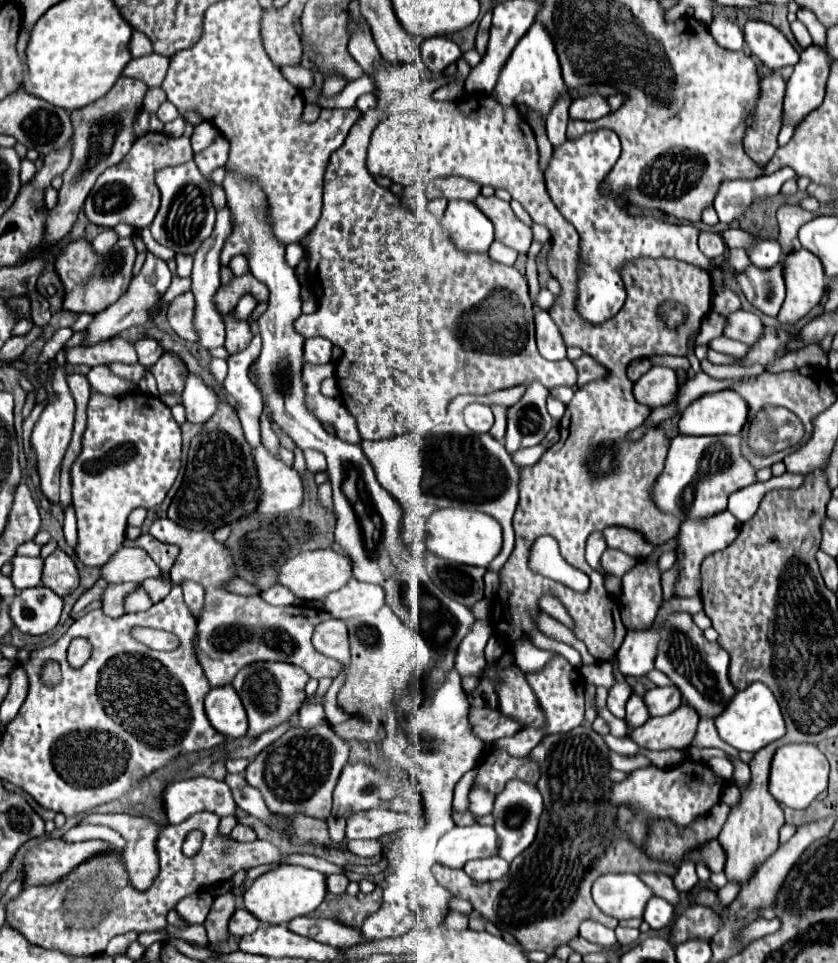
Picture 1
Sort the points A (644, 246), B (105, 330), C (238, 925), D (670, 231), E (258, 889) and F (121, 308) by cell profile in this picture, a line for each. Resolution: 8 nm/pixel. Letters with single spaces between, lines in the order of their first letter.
A D
B F
C
E

